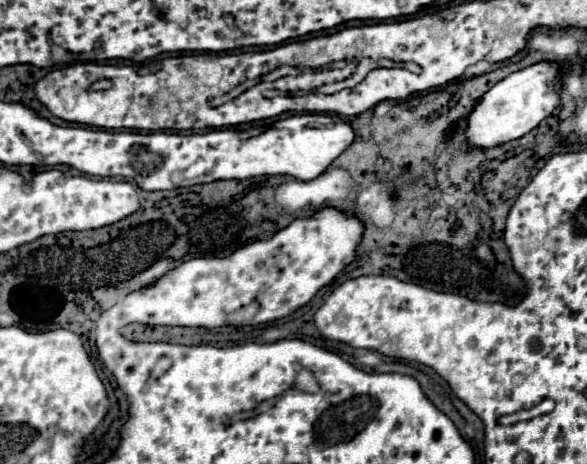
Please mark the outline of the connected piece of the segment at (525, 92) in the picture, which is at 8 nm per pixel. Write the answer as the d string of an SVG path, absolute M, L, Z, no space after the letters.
M537 63L537 65L531 65L531 67L521 69L517 73L511 73L509 77L505 77L503 81L493 85L483 97L479 97L479 101L475 103L471 113L465 117L467 145L469 147L479 147L481 151L495 149L503 143L509 143L513 139L523 137L531 129L535 129L559 105L559 67L561 67L559 63Z

